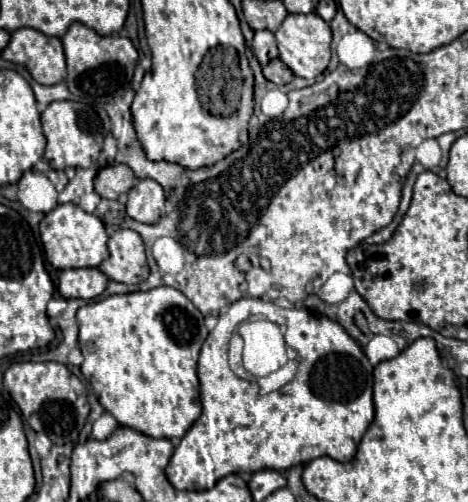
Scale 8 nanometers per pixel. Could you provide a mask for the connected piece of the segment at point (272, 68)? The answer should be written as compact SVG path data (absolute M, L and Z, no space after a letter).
M279 58L269 61L269 63L263 67L263 75L265 75L267 81L273 81L273 83L277 83L277 85L285 85L285 83L289 83L289 81L295 77L295 75L289 71L289 67Z

